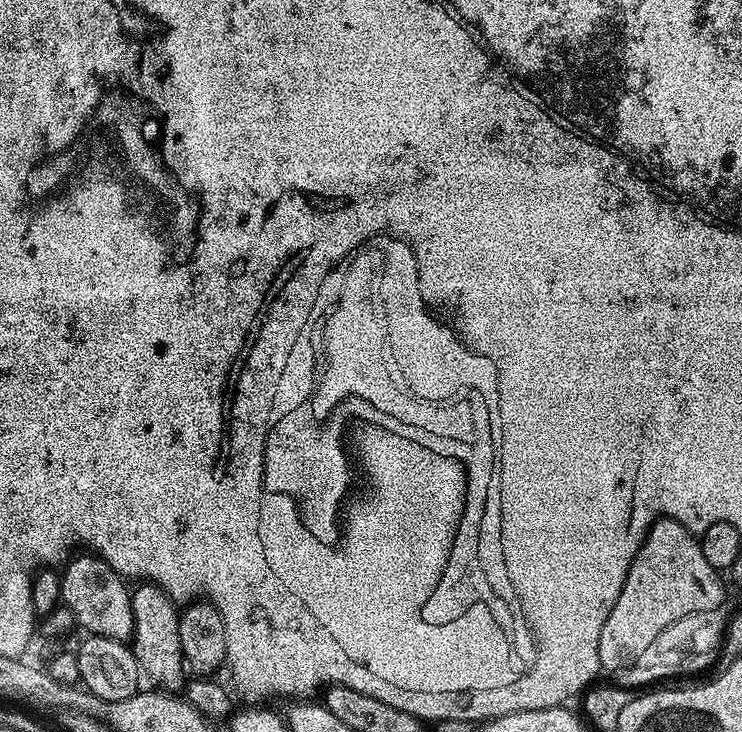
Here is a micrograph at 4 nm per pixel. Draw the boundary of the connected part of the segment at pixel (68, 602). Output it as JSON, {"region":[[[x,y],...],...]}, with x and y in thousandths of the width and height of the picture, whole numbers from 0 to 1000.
{"region":[[[133,757],[98,758],[81,781],[81,818],[100,839],[115,865],[177,876],[181,861],[178,811],[168,788],[160,787]]]}

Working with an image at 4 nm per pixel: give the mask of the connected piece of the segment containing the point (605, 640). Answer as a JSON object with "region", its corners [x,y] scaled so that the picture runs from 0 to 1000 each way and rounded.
{"region":[[[891,708],[875,721],[849,779],[844,784],[844,795],[838,801],[838,811],[827,822],[827,833],[822,833],[822,844],[817,844],[817,855],[811,855],[811,872],[806,872],[806,899],[810,914],[826,915],[856,902],[903,850],[914,850],[914,844],[925,844],[925,839],[935,839],[946,833],[962,833],[972,829],[976,821],[976,798],[970,794],[972,783],[951,768],[951,757],[946,757],[943,739],[919,713]]]}

